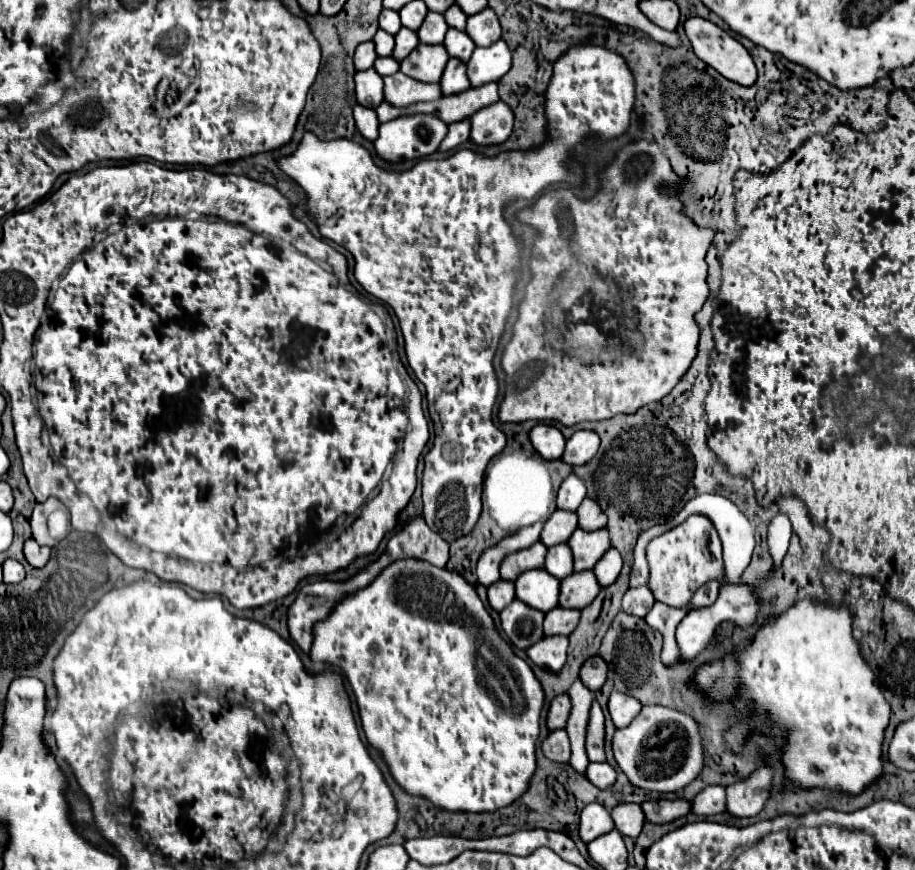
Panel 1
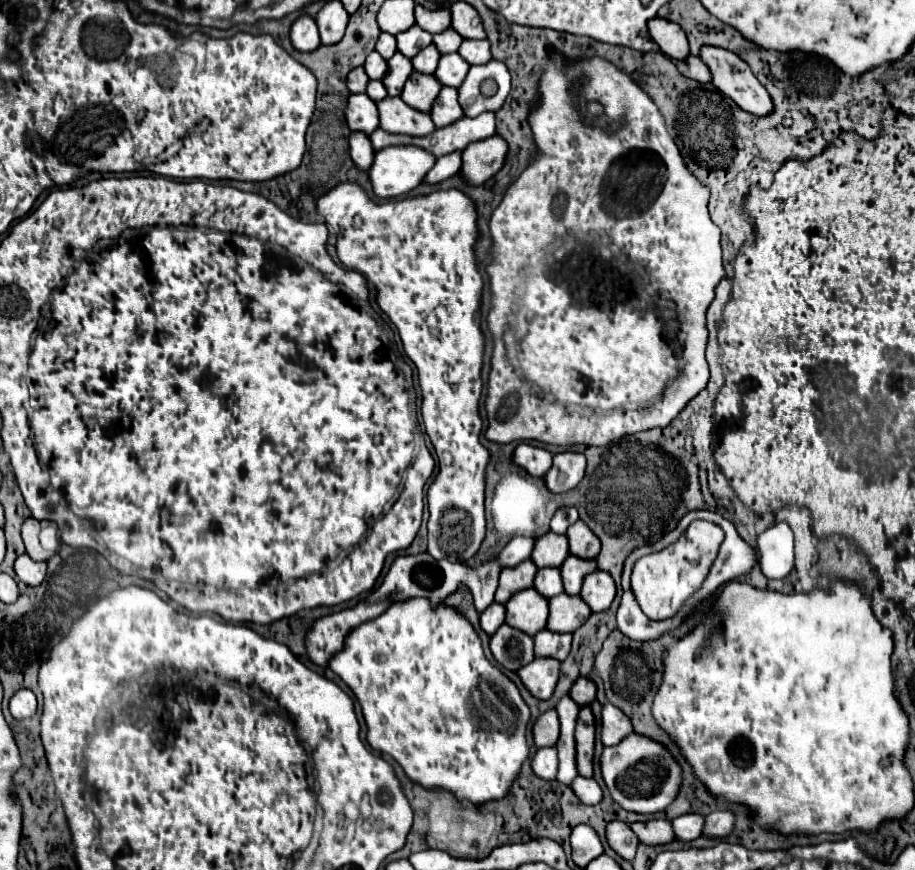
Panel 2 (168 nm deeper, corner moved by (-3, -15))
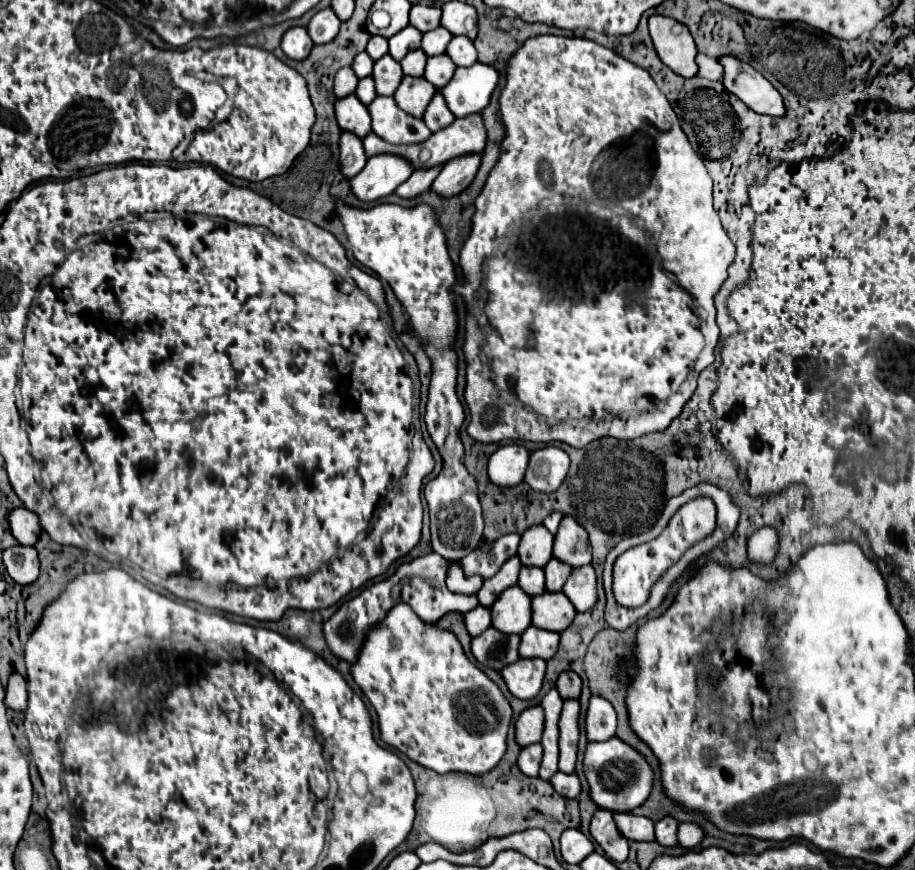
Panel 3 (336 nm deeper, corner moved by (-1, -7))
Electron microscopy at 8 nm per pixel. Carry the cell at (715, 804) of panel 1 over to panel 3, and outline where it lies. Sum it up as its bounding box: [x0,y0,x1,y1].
[654,818,678,846]

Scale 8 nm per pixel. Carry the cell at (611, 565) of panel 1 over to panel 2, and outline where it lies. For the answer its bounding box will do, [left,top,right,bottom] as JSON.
[580,570,616,612]

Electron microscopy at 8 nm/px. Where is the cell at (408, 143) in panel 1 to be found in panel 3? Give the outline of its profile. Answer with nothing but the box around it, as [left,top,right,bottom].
[350,156,414,202]

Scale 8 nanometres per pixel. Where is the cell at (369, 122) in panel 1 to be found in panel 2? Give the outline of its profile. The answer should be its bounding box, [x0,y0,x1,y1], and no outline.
[350,132,374,170]

